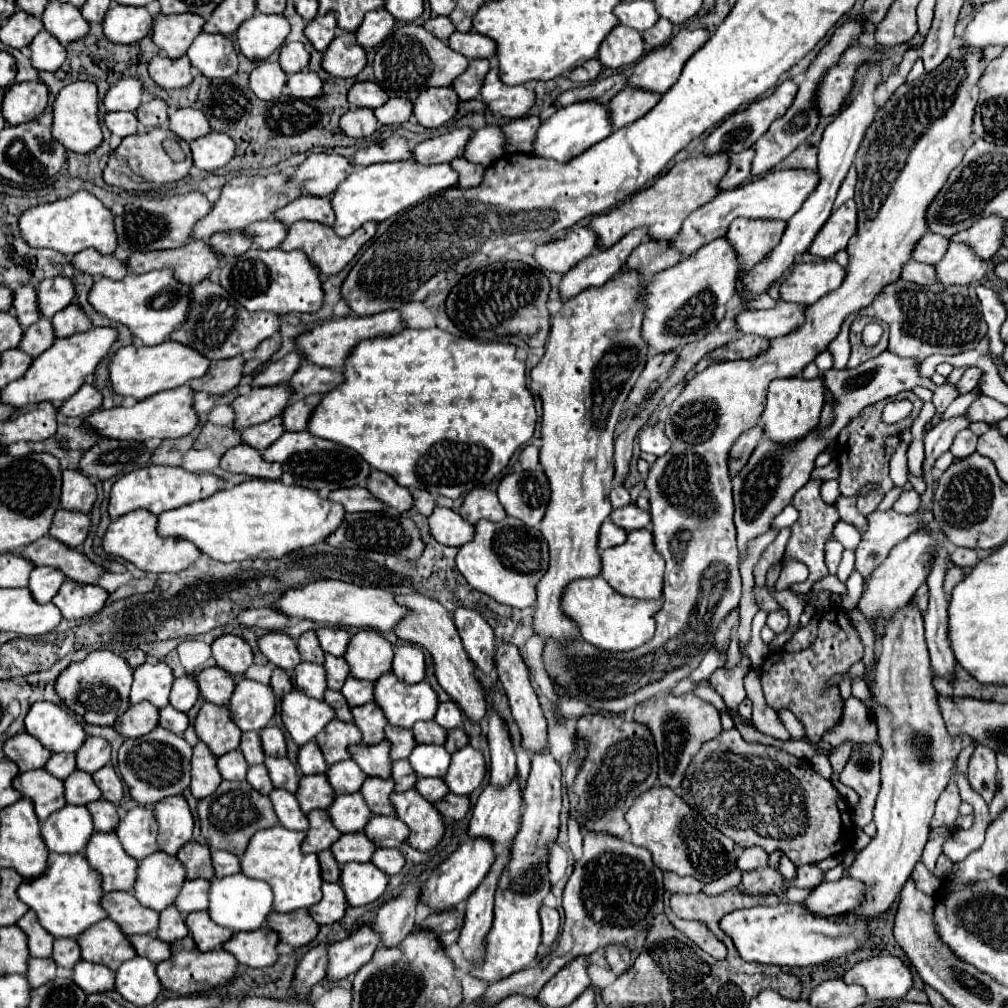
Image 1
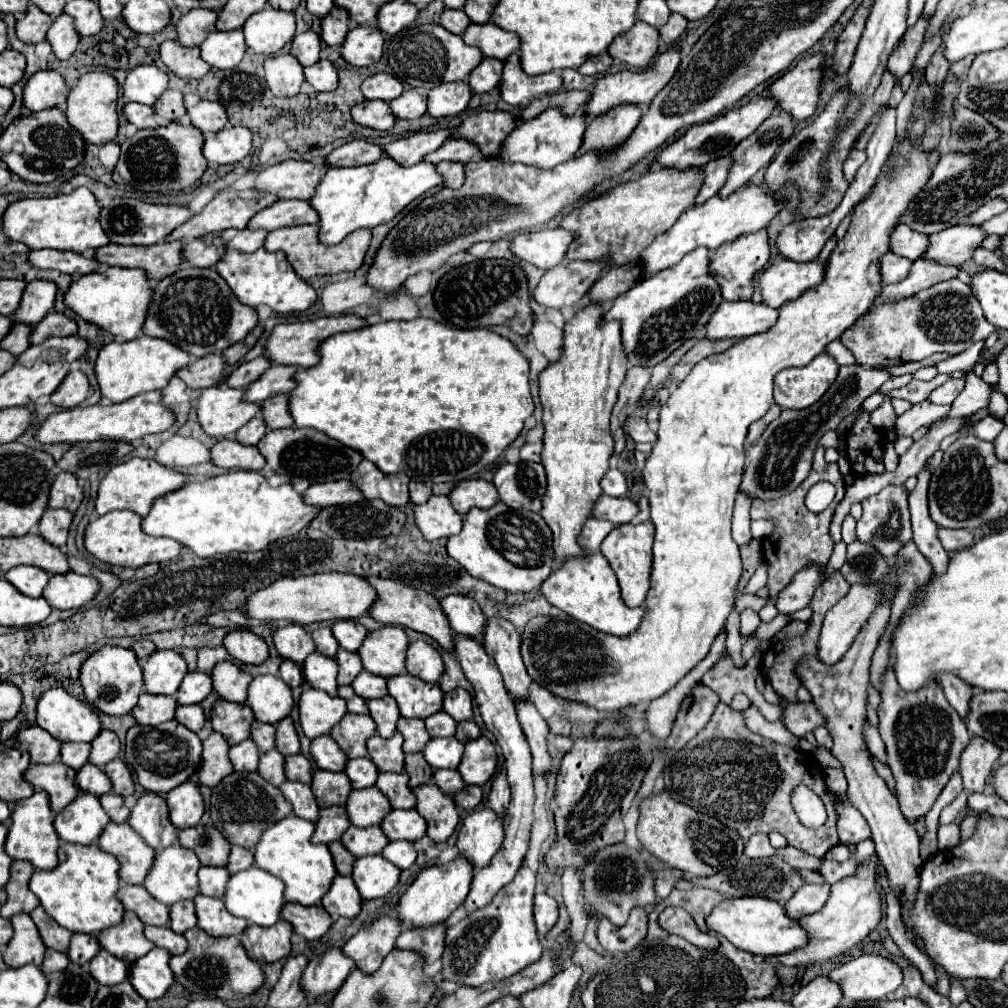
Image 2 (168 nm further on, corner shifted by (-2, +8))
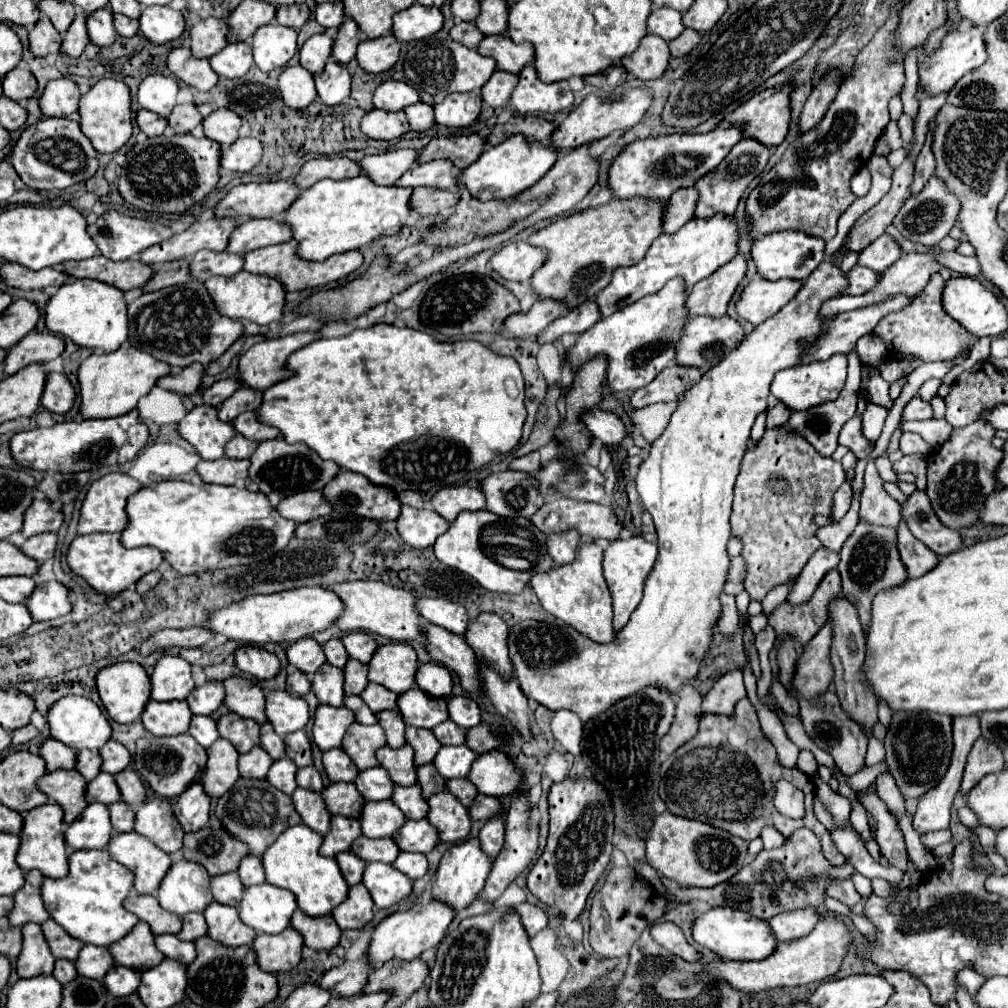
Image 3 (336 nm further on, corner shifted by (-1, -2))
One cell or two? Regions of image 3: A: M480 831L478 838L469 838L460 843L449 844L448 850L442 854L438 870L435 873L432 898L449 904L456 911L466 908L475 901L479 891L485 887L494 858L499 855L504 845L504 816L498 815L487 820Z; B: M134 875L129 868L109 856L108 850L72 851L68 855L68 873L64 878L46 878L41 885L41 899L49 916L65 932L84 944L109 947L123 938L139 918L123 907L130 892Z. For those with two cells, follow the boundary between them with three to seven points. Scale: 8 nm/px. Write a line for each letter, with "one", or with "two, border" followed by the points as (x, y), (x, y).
A: two, border (478, 837), (480, 847), (493, 859)
B: one

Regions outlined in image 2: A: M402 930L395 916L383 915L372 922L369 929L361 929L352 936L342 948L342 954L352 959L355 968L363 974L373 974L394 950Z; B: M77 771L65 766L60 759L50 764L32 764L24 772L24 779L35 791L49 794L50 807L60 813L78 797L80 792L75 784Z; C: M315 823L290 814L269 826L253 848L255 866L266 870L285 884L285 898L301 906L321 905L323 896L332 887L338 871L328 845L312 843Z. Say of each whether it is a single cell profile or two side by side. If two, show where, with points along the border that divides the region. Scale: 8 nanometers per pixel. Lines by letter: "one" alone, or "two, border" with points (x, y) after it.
A: one
B: one
C: one

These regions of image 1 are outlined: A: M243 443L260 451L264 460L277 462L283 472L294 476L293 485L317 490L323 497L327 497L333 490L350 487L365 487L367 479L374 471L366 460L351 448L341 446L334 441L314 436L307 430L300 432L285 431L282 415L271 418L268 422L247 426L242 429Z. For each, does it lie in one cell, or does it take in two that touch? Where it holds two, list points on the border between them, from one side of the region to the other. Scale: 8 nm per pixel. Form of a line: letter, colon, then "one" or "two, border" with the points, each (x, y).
A: two, border (285, 431), (273, 443), (262, 453)

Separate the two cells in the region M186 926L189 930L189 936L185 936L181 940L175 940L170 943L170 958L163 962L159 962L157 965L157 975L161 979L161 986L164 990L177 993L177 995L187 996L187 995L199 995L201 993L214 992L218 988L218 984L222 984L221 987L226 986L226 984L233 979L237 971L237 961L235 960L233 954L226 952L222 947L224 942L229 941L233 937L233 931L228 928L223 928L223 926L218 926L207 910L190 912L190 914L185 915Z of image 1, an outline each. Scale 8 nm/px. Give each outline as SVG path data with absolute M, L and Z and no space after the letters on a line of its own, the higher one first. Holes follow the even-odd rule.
M207 910L190 912L185 915L186 926L189 935L194 939L198 950L201 952L210 952L222 947L224 942L233 937L233 931L223 926L218 926Z
M191 935L170 943L170 951L170 958L157 965L157 975L161 979L163 989L175 992L178 996L214 992L218 989L214 986L218 986L218 984L222 984L221 987L226 986L237 971L238 963L233 954L226 952L223 948L201 952Z

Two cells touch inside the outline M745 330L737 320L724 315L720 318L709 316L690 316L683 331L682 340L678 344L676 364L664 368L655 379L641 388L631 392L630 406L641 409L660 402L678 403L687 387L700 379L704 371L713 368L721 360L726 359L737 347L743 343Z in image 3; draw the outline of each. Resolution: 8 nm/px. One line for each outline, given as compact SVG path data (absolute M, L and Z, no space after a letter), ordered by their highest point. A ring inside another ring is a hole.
M724 315L720 318L709 316L690 316L683 331L682 340L678 344L676 364L695 366L703 371L713 368L721 360L726 359L737 347L743 343L745 330L737 320Z
M675 364L664 368L655 379L631 392L630 406L641 409L660 402L678 403L687 387L704 374L702 368Z

